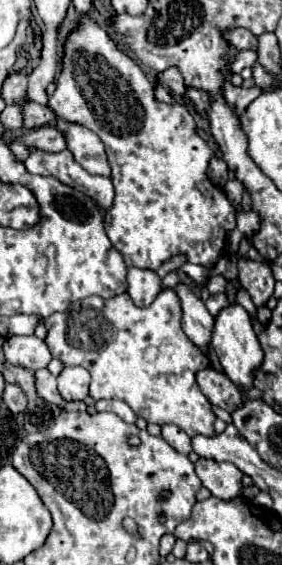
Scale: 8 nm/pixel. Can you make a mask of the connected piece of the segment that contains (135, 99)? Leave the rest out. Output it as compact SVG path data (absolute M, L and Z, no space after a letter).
M83 16L79 26L67 38L65 56L63 56L63 72L57 80L57 90L49 96L49 108L55 112L57 118L71 122L71 124L81 124L81 126L93 130L105 144L105 152L107 152L109 166L111 166L111 180L113 180L113 186L115 186L113 206L105 214L105 230L107 230L111 244L123 254L127 266L157 270L163 262L171 260L173 256L187 256L187 262L199 264L199 266L205 266L205 268L213 268L219 262L219 258L227 252L229 232L235 228L235 208L233 208L231 200L225 196L225 192L221 188L213 186L213 182L207 176L207 164L213 156L213 150L207 146L207 142L201 136L197 136L195 120L193 120L193 114L189 112L189 108L183 106L183 104L161 104L161 102L157 102L155 96L153 96L153 84L147 80L143 70L113 42L113 38L107 34L107 30L97 26L89 16Z

